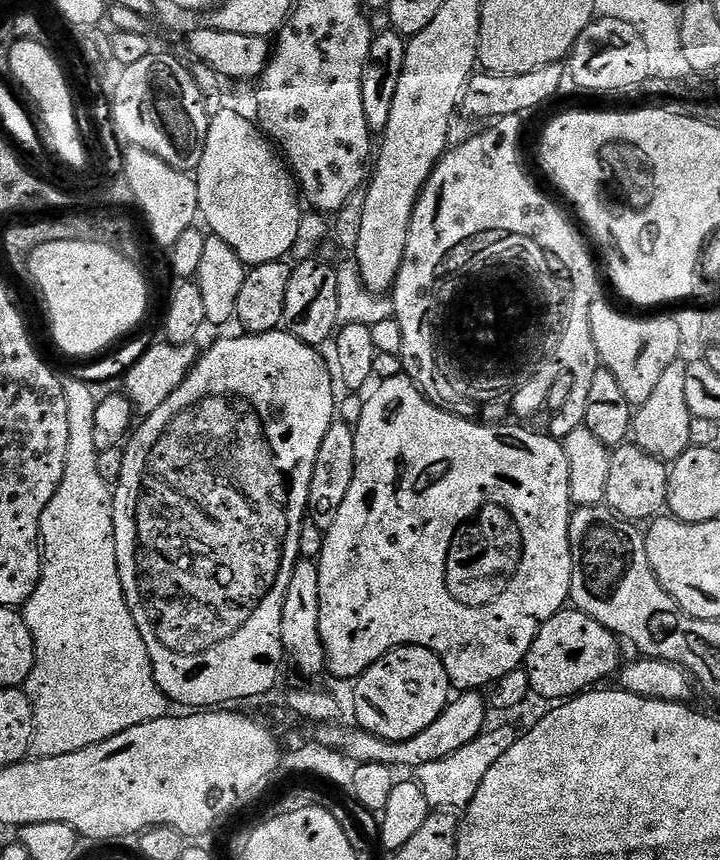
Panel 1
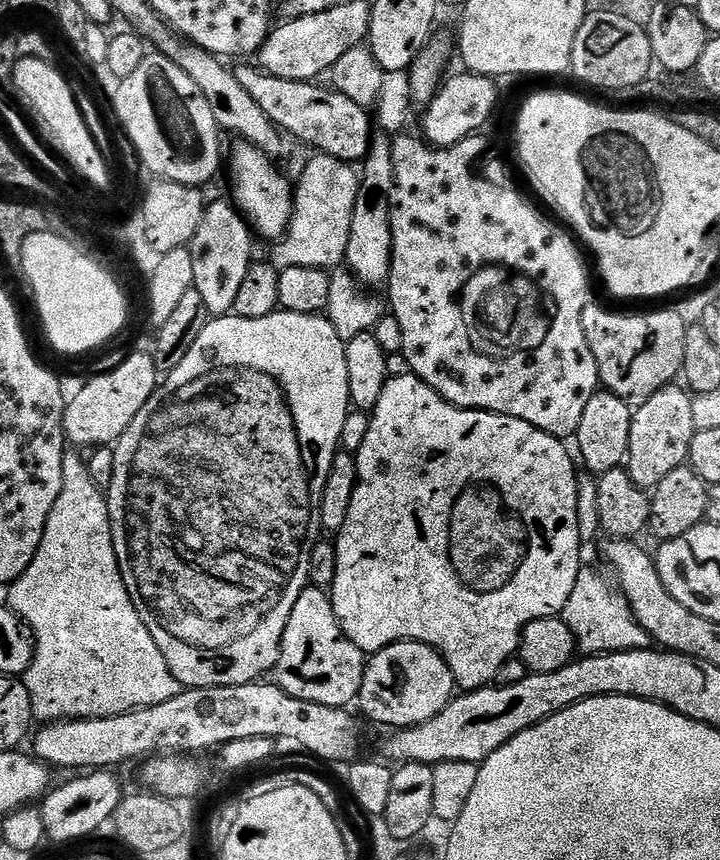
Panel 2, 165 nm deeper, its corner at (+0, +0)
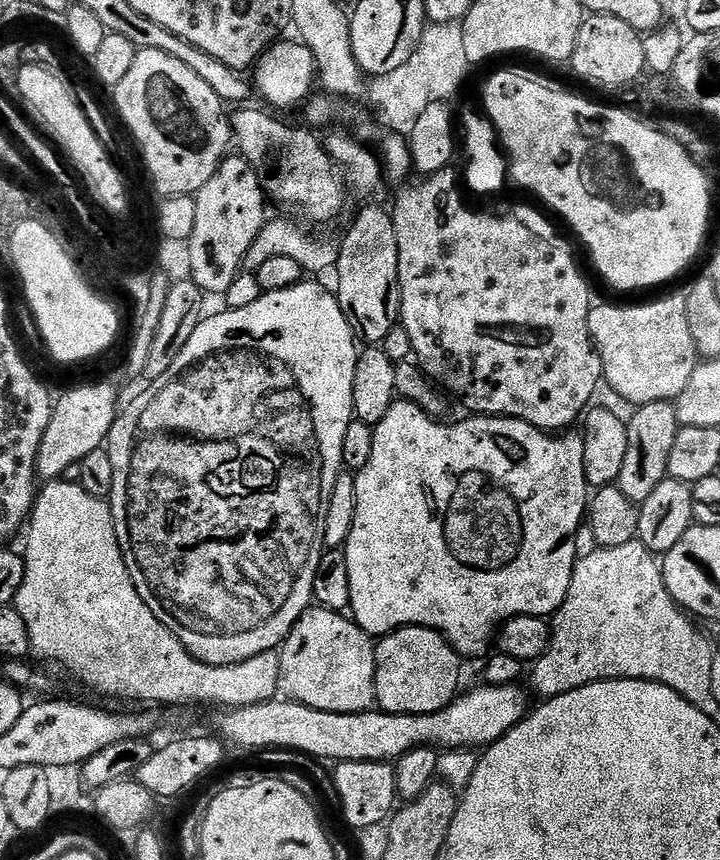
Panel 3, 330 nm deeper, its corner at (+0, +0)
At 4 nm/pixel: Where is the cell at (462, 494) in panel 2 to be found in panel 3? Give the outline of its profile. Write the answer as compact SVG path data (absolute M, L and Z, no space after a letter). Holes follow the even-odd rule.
M397 399L390 410L386 410L386 418L372 429L374 451L370 453L370 462L355 473L358 506L354 506L354 526L350 526L350 538L342 549L346 558L346 574L350 574L350 616L367 636L373 638L389 636L400 628L429 628L441 632L457 656L483 657L491 644L493 647L506 621L515 616L551 617L562 606L570 590L570 578L577 561L576 535L581 524L585 523L590 499L584 469L584 438L580 434L549 434L524 420L509 420L503 416L476 414L468 418L472 420L439 424L424 410L411 400Z

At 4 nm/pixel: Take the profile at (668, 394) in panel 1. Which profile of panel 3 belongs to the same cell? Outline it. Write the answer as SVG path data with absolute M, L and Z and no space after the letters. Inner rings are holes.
M663 400L662 402L650 402L641 404L635 409L631 417L627 417L628 433L626 434L626 459L622 465L622 474L618 481L618 487L630 502L639 506L669 475L667 462L670 460L670 450L674 445L674 438L678 435L682 425L676 417L675 403Z

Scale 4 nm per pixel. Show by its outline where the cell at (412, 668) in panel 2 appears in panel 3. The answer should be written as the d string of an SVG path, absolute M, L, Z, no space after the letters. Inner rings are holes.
M400 628L391 632L389 636L379 637L376 644L376 673L374 686L376 687L375 707L382 712L389 712L395 716L425 716L442 710L456 699L460 688L461 657L446 642L441 632L429 628Z

